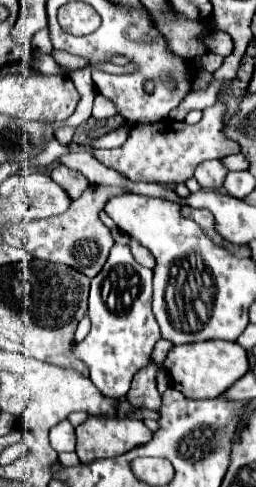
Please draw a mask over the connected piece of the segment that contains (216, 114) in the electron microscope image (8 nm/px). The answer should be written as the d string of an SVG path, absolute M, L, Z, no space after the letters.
M217 101L213 107L203 109L203 119L197 125L187 125L183 121L173 121L173 119L133 125L127 141L121 147L109 151L93 151L93 157L103 165L119 171L131 181L161 183L161 185L185 183L187 179L193 177L193 171L199 163L239 153L239 145L223 135L223 113L225 113L225 103Z

